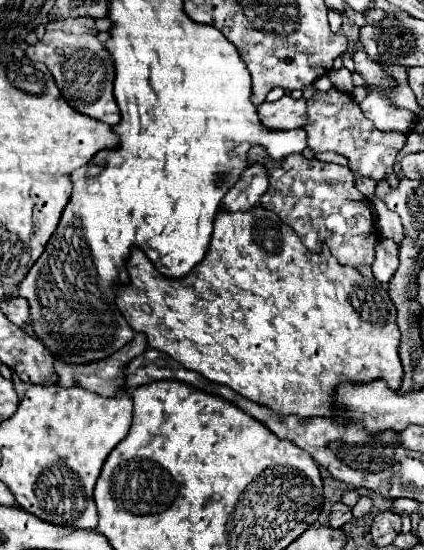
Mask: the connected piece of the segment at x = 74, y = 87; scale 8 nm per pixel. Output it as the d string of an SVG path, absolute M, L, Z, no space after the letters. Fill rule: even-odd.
M91 18L49 22L45 38L29 46L25 56L29 60L43 62L51 70L69 106L109 126L115 126L119 122L119 108L117 102L113 102L113 68L111 68L113 60L111 54L105 50L105 46L97 40L97 30Z

